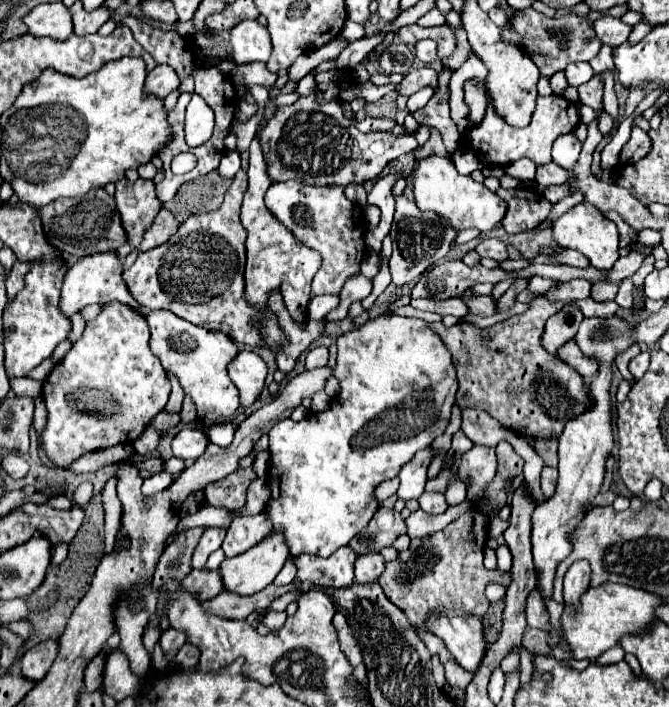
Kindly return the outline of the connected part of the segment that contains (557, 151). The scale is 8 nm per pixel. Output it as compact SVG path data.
M574 133L560 135L552 147L552 161L570 171L574 167L574 163L578 161L580 149L582 149L582 143L576 139Z

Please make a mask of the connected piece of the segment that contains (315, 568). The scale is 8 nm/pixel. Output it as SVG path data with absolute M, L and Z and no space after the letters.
M340 547L330 557L318 557L318 555L300 555L294 557L298 567L298 581L310 581L318 587L350 587L354 583L354 559L358 555L350 547Z

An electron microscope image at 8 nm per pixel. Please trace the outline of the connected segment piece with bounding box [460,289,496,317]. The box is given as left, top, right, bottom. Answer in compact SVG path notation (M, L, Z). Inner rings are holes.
M472 289L466 291L460 299L468 305L468 311L470 311L472 315L488 317L488 315L494 315L494 313L496 313L494 299L492 299L492 297L484 297L484 295L474 295Z

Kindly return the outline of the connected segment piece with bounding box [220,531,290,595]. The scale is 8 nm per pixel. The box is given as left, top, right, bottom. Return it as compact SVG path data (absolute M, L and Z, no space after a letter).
M274 531L268 539L264 539L260 545L252 547L250 551L222 561L220 575L222 575L224 589L230 593L236 593L236 595L252 595L256 591L262 591L266 585L270 585L274 581L274 577L280 573L280 569L284 567L288 557L290 557L290 553L288 553L288 547L286 547L280 531Z

